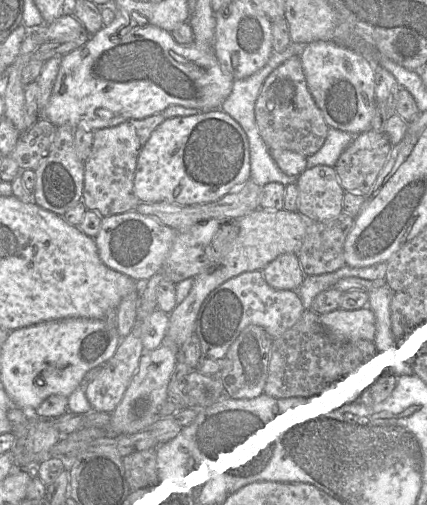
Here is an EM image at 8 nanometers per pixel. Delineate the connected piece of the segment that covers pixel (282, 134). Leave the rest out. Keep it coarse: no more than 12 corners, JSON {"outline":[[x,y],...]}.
{"outline":[[298,55],[264,81],[255,120],[269,149],[309,157],[329,126]]}

